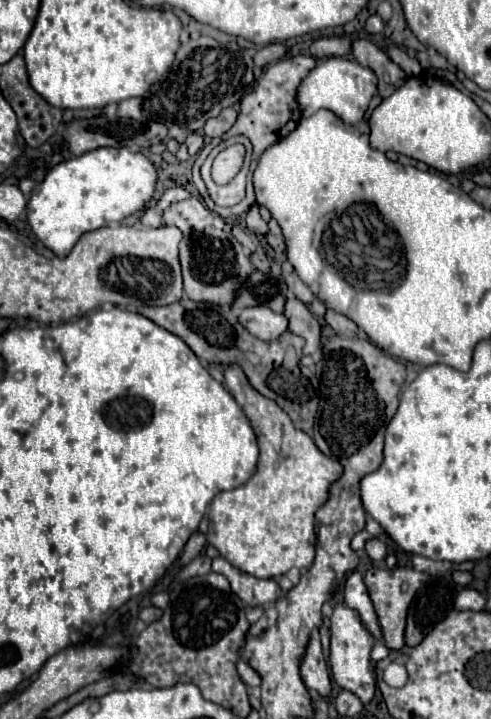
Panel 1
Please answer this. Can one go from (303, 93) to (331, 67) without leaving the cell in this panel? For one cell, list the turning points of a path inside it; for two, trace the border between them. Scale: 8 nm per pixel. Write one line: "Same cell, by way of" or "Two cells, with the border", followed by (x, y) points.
Same cell, by way of (315, 76)

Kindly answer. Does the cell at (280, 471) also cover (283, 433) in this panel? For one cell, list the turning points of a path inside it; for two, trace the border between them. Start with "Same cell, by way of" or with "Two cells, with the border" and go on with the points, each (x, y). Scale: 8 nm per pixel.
Same cell, by way of (285, 451)

